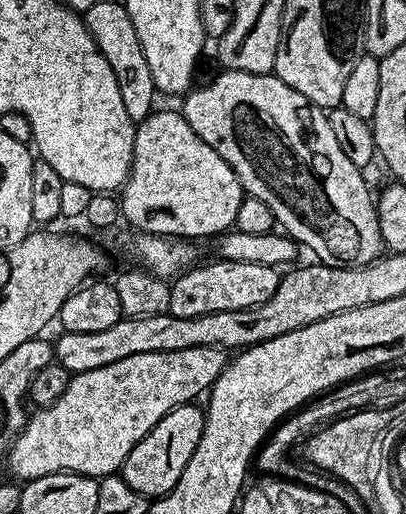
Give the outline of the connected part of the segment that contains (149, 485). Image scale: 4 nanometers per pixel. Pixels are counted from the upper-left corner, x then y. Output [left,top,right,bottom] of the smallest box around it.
[120,404,204,498]

